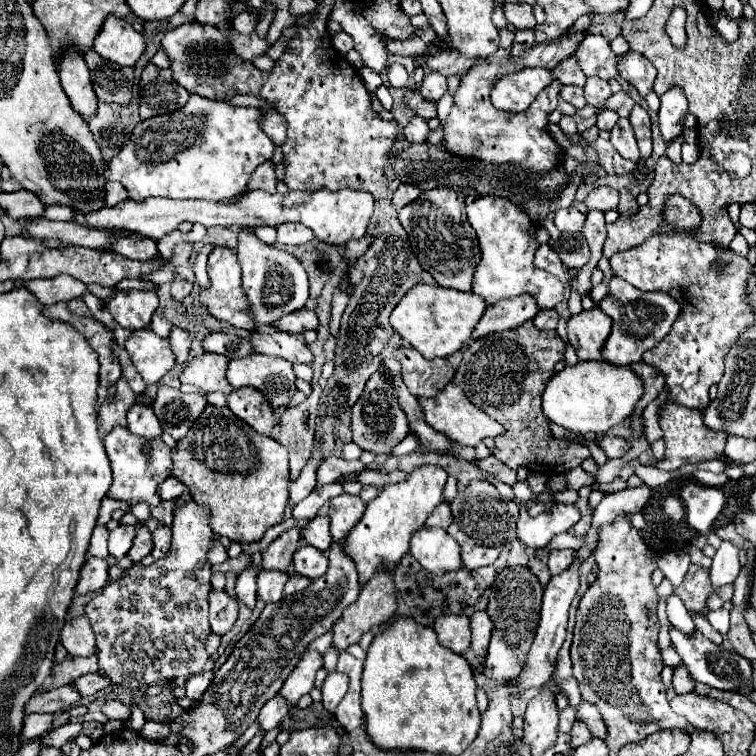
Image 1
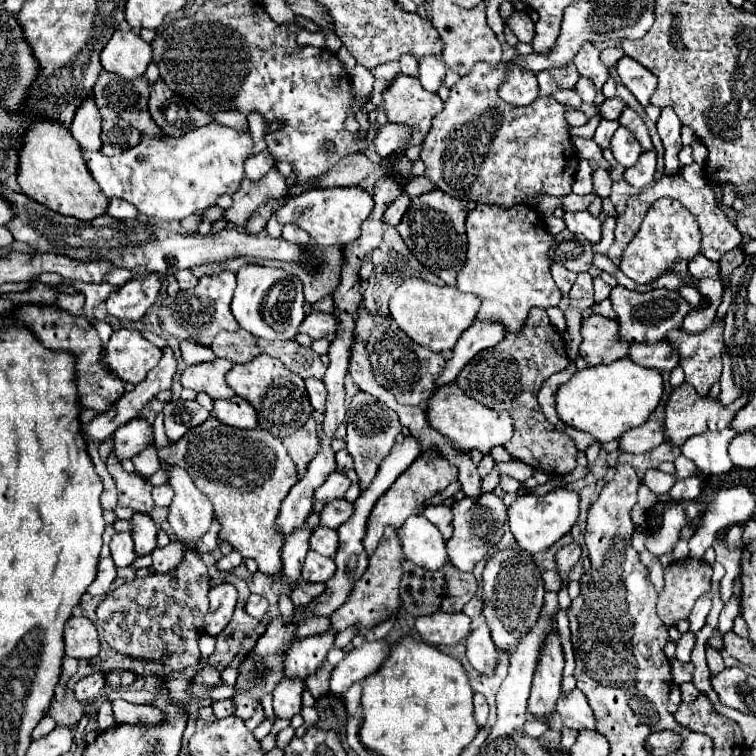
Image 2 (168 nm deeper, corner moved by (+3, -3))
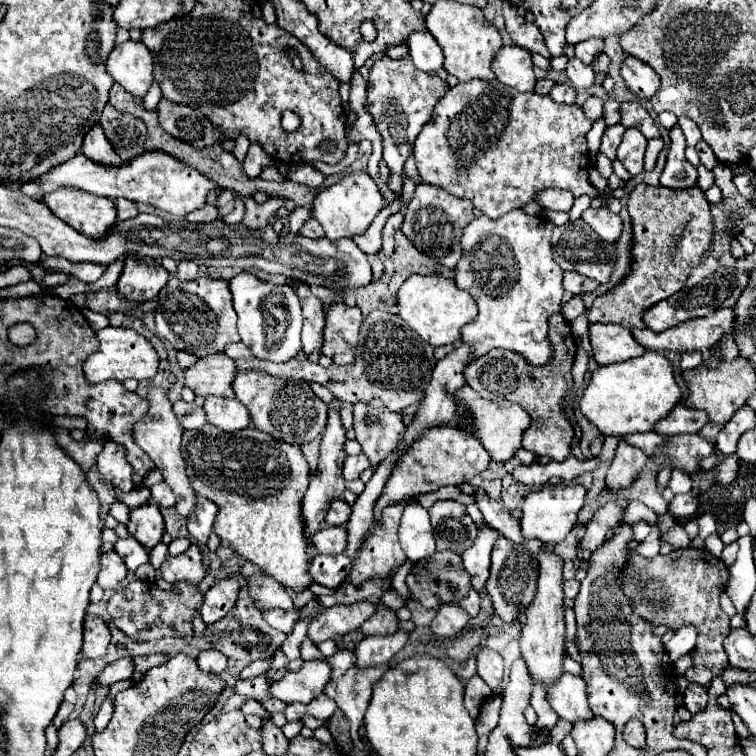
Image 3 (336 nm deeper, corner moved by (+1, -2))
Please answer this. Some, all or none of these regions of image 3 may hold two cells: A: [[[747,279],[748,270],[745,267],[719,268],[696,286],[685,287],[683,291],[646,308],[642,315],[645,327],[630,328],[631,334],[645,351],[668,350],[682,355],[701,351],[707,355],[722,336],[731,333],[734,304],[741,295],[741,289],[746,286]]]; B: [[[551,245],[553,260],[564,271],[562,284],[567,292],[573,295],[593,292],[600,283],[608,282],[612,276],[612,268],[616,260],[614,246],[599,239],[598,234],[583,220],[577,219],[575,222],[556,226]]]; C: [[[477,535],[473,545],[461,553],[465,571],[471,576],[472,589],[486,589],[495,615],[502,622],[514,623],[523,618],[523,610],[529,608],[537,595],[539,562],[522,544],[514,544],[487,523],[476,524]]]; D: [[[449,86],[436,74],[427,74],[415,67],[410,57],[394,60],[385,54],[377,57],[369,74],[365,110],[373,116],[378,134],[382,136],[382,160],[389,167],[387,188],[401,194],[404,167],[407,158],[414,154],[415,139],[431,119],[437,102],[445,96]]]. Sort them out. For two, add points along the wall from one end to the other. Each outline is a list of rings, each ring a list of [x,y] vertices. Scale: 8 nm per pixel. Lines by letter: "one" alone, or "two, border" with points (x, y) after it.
A: two, border (732, 309), (716, 309), (707, 315), (687, 319), (662, 331), (645, 327)
B: two, border (564, 271), (577, 271), (589, 278), (595, 279), (599, 283)
C: two, border (501, 534), (492, 545), (489, 554), (489, 575), (483, 585), (484, 588)
D: one

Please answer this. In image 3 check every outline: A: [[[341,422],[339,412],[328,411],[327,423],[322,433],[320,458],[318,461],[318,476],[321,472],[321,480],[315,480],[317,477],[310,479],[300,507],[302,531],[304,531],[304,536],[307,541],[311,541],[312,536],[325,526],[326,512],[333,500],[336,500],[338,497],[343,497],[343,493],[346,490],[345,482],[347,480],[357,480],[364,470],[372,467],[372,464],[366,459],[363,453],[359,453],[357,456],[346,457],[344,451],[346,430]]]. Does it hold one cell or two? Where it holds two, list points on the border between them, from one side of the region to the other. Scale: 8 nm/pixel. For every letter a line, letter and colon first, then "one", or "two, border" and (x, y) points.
A: two, border (346, 457), (341, 464), (341, 475), (346, 480)

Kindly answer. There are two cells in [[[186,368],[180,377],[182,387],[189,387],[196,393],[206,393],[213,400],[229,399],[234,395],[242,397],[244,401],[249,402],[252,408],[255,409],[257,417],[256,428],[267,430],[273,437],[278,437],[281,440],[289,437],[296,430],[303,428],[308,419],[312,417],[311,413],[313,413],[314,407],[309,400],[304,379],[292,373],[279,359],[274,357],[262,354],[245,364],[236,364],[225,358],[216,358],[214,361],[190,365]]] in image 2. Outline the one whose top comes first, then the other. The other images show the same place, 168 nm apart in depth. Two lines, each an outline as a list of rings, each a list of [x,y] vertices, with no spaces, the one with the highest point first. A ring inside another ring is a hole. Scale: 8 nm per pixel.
[[[259,355],[245,364],[235,364],[226,375],[226,381],[238,397],[251,404],[257,417],[256,428],[267,430],[283,440],[307,424],[314,407],[311,405],[304,379],[292,373],[279,359]]]
[[[216,358],[211,362],[190,365],[183,371],[180,383],[196,393],[206,393],[213,400],[229,399],[236,394],[230,389],[226,375],[235,364],[225,358]]]

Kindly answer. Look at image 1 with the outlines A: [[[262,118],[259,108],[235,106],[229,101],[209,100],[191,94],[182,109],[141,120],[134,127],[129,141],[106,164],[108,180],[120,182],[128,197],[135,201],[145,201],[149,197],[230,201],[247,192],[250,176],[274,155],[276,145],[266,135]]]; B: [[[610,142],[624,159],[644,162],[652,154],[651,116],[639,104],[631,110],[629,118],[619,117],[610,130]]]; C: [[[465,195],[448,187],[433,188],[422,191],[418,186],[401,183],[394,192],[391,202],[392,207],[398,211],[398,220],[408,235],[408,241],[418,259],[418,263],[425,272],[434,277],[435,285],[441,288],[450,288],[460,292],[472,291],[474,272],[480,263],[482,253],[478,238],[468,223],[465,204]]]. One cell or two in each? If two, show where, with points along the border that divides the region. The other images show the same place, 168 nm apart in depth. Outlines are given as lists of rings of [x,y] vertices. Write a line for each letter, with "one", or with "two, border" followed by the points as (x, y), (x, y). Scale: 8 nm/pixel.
A: one
B: two, border (629, 118), (629, 124), (639, 152), (639, 161)
C: two, border (423, 191), (410, 202), (399, 211)

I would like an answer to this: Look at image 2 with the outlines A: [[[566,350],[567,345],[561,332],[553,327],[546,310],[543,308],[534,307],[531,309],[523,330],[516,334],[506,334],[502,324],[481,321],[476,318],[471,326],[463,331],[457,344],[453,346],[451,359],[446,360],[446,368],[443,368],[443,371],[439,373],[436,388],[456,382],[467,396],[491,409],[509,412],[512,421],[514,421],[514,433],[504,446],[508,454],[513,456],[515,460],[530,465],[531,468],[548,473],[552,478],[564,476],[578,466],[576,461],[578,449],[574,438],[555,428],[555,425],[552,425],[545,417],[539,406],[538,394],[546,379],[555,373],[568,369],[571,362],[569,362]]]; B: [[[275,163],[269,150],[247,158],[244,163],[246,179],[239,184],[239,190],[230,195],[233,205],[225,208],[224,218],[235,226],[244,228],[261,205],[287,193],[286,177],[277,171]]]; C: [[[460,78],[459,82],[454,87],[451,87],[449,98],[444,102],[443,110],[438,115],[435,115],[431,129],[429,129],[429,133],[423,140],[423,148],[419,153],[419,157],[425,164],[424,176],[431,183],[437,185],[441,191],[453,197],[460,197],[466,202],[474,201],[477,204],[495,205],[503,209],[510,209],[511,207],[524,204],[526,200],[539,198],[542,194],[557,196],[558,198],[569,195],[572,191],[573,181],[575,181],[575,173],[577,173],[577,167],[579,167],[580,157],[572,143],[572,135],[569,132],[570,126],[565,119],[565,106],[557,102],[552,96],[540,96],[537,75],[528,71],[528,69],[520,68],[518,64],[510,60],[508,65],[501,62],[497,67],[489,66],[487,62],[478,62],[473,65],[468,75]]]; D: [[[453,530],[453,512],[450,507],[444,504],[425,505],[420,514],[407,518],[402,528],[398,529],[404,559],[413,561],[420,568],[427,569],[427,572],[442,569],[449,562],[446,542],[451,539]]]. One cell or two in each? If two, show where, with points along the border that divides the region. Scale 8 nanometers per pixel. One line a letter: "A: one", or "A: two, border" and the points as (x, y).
A: two, border (506, 334), (493, 346), (480, 351), (458, 373), (455, 378), (456, 381)
B: two, border (274, 166), (257, 180), (246, 178)
C: two, border (508, 65), (506, 77), (497, 87), (497, 94), (504, 101), (523, 105), (540, 96)
D: two, border (421, 512), (435, 527), (446, 541)

